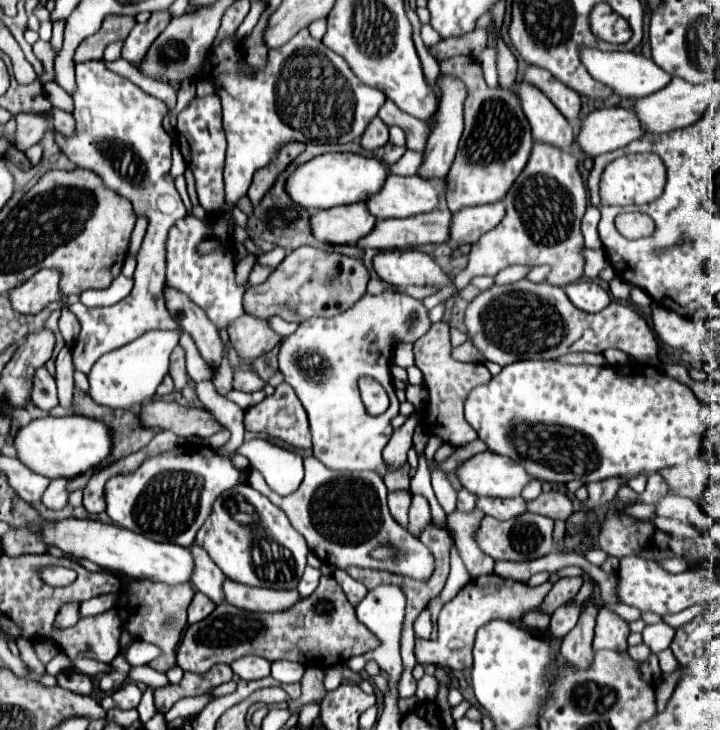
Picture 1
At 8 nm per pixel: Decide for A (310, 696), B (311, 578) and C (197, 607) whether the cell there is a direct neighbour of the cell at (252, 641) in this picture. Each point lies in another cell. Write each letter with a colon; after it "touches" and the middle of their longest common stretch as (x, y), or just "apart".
A: touches (315, 666)
B: touches (315, 589)
C: touches (203, 617)

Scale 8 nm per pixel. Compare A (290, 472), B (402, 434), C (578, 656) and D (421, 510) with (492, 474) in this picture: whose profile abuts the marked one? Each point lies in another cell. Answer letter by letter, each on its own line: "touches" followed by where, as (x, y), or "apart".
A: apart
B: apart
C: apart
D: apart

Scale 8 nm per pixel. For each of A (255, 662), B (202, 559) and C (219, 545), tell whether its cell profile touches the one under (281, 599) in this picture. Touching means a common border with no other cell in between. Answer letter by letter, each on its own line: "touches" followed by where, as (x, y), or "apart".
A: apart
B: touches (222, 590)
C: touches (258, 586)

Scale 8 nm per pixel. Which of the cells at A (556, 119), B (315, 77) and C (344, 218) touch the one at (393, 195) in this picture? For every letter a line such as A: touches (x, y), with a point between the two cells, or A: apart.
A: apart
B: apart
C: touches (370, 212)

